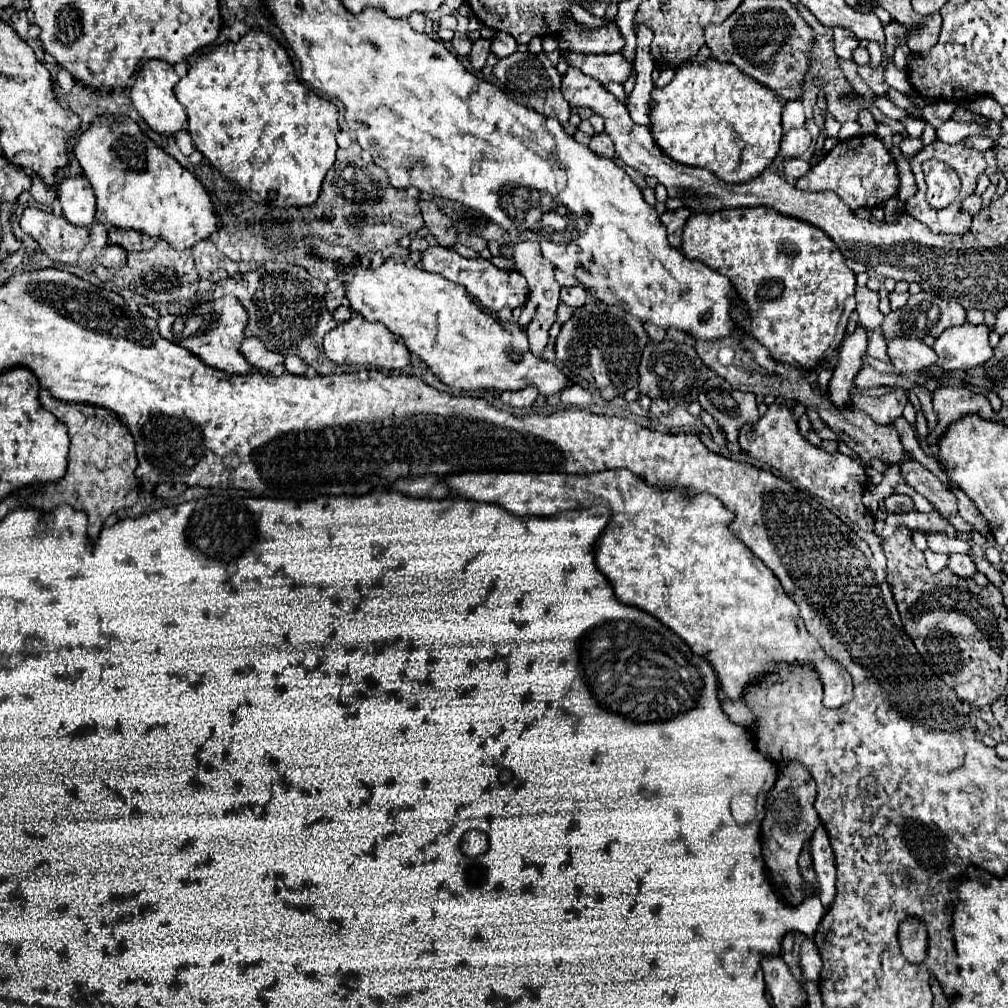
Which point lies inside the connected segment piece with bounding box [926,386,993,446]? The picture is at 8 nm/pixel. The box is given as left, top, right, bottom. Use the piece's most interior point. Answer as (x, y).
(949, 403)

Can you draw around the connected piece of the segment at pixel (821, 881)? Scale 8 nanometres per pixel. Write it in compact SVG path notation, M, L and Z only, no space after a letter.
M819 826L811 840L809 840L809 850L813 858L813 868L817 874L817 888L819 888L819 900L825 904L825 908L831 906L833 896L835 896L835 860L833 852L829 846L829 838L823 826Z

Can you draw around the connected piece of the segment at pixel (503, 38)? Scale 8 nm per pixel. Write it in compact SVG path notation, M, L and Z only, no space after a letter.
M497 32L497 34L493 36L491 52L493 52L495 56L503 58L503 56L513 54L515 50L517 50L517 42L515 42L515 38L511 38L507 32Z

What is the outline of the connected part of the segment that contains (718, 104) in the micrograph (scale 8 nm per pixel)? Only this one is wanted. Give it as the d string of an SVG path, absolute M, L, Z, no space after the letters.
M709 58L705 64L689 62L679 66L675 78L667 86L651 92L651 132L659 148L675 162L707 168L721 182L731 184L757 178L775 160L783 136L781 112L783 102L767 90L767 86L759 86L759 82L747 78L737 66L715 62L715 58Z

